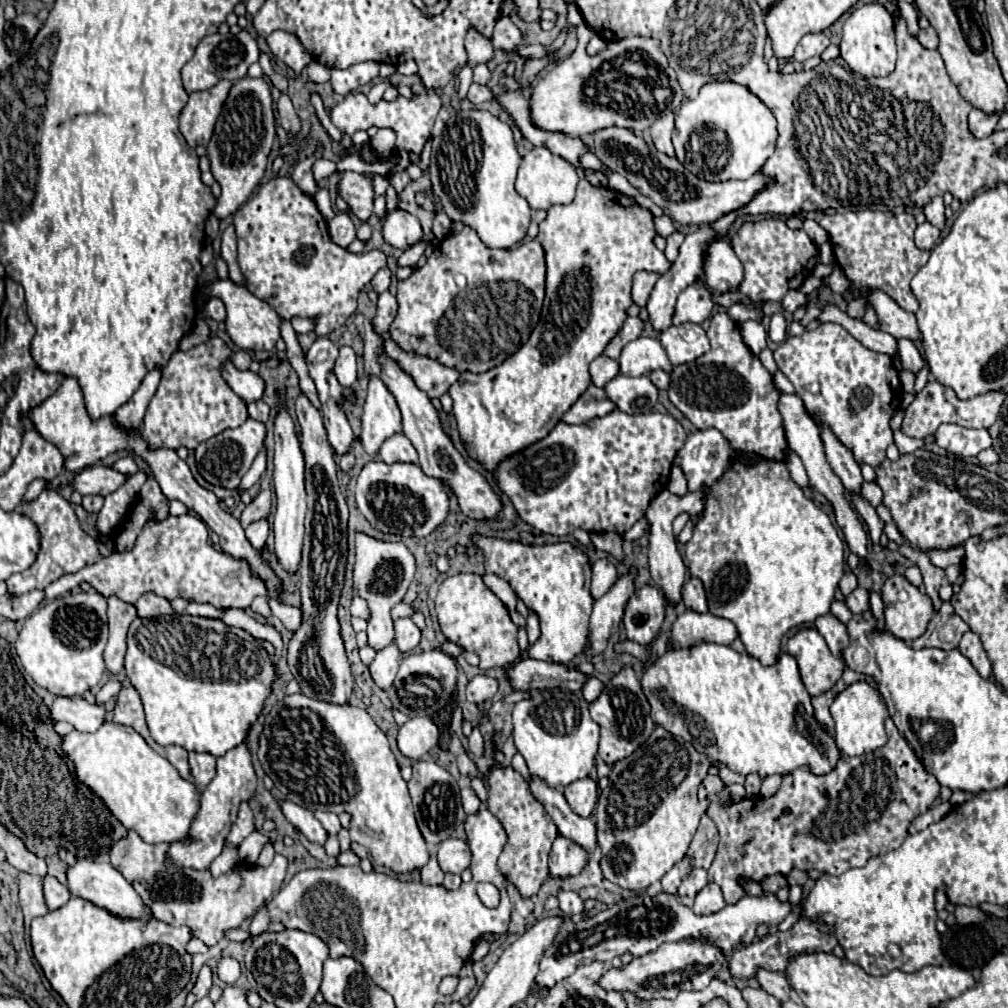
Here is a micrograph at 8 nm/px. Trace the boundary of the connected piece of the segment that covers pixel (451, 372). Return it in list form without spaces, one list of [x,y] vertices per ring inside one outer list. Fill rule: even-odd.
[[[388,332],[380,334],[380,338],[386,356],[390,356],[390,360],[394,360],[406,374],[410,374],[416,386],[424,390],[430,398],[438,398],[440,394],[448,392],[450,384],[454,384],[460,378],[458,370],[442,366],[440,362],[430,360],[428,356],[418,356],[416,352],[402,352],[402,348],[394,344]]]

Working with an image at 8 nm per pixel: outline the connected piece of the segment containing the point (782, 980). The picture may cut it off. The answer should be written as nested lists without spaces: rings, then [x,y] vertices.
[[[758,968],[754,978],[756,978],[756,982],[760,984],[762,990],[766,990],[772,996],[776,996],[780,1002],[786,1002],[792,996],[792,988],[790,988],[786,976],[780,974],[780,972],[770,972],[770,970]]]

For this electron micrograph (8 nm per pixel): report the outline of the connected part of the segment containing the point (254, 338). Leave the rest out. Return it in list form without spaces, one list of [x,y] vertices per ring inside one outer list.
[[[230,278],[228,280],[216,280],[216,282],[208,282],[208,286],[204,286],[201,290],[202,300],[207,301],[209,297],[218,297],[226,304],[226,330],[228,336],[232,338],[232,342],[242,348],[242,350],[274,350],[278,338],[280,338],[280,326],[282,326],[282,318],[278,316],[278,312],[274,312],[274,308],[270,308],[270,304],[266,304],[264,300],[256,298],[252,292],[248,292],[244,286],[234,284]]]

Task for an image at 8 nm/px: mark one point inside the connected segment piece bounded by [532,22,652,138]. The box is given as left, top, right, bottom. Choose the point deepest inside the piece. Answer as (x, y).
(558, 103)

